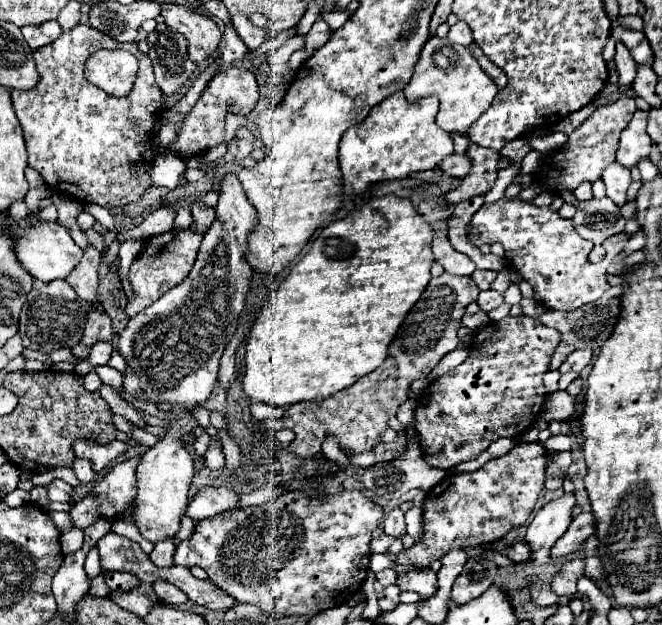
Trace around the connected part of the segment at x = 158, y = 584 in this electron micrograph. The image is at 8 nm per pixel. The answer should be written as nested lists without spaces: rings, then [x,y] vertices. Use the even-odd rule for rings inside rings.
[[[155,581],[153,583],[153,589],[157,593],[157,597],[163,601],[163,603],[171,603],[171,605],[183,605],[187,601],[187,595],[177,589],[175,585],[171,583],[165,583],[165,581]]]

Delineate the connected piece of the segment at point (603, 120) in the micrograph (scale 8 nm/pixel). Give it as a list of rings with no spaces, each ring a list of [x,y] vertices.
[[[621,97],[613,105],[601,105],[601,107],[597,107],[593,111],[593,115],[579,129],[575,129],[569,135],[567,143],[559,151],[547,155],[547,157],[563,157],[563,163],[565,163],[563,173],[557,179],[553,179],[553,185],[555,187],[565,185],[569,189],[575,189],[583,181],[589,181],[589,183],[597,181],[601,177],[603,169],[609,163],[615,161],[615,153],[617,153],[617,147],[619,147],[619,135],[629,125],[635,109],[637,107],[635,107],[635,101],[631,97]]]

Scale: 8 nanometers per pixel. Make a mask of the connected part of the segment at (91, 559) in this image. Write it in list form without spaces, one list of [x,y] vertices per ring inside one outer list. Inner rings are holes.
[[[93,547],[89,553],[87,553],[87,561],[85,561],[85,571],[89,577],[95,577],[99,575],[99,553],[97,553],[97,547]]]

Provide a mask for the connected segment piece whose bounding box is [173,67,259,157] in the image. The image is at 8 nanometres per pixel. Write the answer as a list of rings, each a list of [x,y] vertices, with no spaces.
[[[231,67],[221,71],[219,75],[215,75],[203,95],[199,97],[197,105],[191,109],[191,113],[187,115],[183,129],[179,131],[177,143],[173,147],[173,151],[181,157],[197,157],[203,155],[207,149],[223,143],[223,135],[225,135],[225,115],[227,115],[227,105],[231,105],[231,113],[235,115],[249,115],[255,105],[259,101],[259,87],[255,83],[255,77],[251,71],[243,69],[243,67]]]

